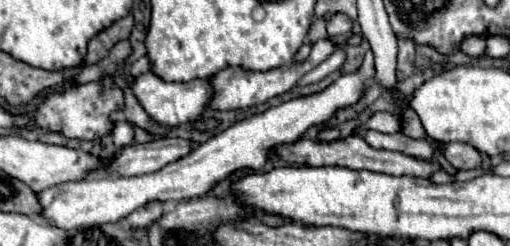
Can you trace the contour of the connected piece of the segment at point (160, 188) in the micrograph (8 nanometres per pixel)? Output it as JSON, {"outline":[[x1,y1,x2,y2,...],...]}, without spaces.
{"outline":[[371,49,366,50,364,64,356,74,340,76,334,84,330,84,326,90,318,94,282,102,280,106,274,106,262,114,254,114,242,122,236,122,230,128,206,140,204,144,200,144,198,148,194,148,188,156,166,164,158,172,122,178,111,172,95,171,88,174,84,180,58,184,54,188,38,192,36,196,42,206,40,220,56,228,78,228,90,224,120,222,124,216,152,200,182,202,198,198,206,194,216,182,228,178,236,170,260,170,266,158,270,156,272,146,298,140,310,126,318,126,326,122,338,108,354,104,362,96,364,84,370,76,374,76,374,55]]}

